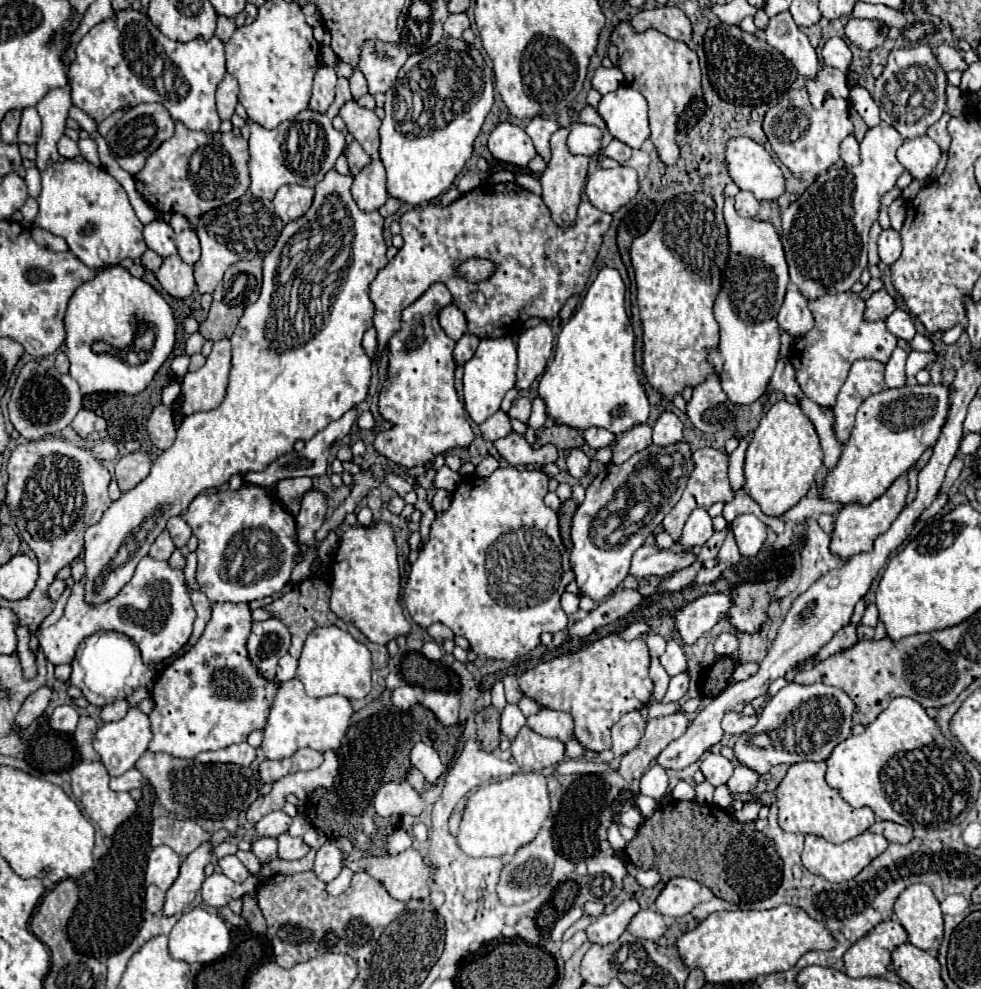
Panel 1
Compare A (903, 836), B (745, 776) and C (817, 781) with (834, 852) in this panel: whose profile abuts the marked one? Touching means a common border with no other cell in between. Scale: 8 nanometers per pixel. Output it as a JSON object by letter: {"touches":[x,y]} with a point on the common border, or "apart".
{"A":{"touches":[880,834]},"B":"apart","C":{"touches":[834,842]}}

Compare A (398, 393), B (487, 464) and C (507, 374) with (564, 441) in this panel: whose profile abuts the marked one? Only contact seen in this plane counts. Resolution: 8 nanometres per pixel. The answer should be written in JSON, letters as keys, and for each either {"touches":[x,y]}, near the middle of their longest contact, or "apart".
{"A":"apart","B":"apart","C":"apart"}

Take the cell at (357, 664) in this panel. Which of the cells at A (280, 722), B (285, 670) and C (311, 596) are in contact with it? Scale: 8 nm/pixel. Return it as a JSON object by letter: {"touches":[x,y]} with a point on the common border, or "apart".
{"A":{"touches":[320,696]},"B":{"touches":[297,667]},"C":{"touches":[344,630]}}

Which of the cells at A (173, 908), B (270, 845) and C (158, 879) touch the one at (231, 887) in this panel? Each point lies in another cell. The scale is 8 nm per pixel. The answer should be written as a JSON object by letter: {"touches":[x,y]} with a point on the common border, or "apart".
{"A":{"touches":[201,886]},"B":"apart","C":"apart"}

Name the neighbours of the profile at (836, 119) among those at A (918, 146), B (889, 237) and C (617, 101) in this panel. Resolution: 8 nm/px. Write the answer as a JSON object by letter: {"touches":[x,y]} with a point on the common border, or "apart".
{"A":"apart","B":"apart","C":"apart"}

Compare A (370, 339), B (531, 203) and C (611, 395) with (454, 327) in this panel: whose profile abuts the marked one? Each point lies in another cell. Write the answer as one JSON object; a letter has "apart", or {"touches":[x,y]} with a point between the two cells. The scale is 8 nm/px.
{"A":"apart","B":{"touches":[463,313]},"C":"apart"}

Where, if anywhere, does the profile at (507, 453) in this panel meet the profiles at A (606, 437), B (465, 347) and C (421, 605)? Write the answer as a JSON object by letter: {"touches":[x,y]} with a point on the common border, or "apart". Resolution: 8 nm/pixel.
{"A":"apart","B":"apart","C":{"touches":[516,466]}}

